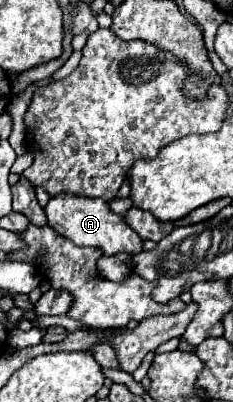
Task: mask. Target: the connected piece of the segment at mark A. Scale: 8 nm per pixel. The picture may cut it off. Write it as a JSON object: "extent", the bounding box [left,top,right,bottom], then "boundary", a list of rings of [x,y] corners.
{"extent":[46,195,142,255],"boundary":[[[58,195],[52,197],[46,205],[46,217],[48,225],[56,229],[60,235],[68,237],[76,245],[84,247],[98,247],[104,255],[116,255],[116,253],[138,253],[142,249],[142,239],[126,225],[124,217],[112,213],[110,205],[102,199],[82,199],[76,195]]]}

